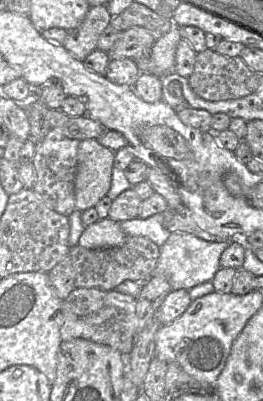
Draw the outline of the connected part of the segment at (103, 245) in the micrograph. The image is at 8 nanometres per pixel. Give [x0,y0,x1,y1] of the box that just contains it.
[78,217,127,249]

